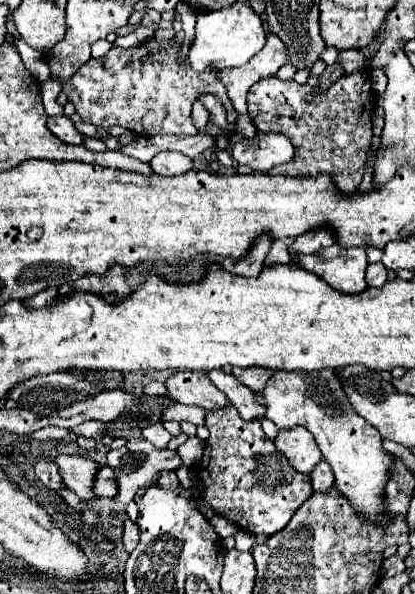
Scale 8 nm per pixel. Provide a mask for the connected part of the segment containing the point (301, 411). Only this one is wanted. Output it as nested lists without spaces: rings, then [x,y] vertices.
[[[323,369],[323,373],[311,373],[311,375],[297,373],[297,371],[289,371],[289,373],[275,371],[273,377],[267,381],[265,389],[261,391],[261,395],[265,397],[267,419],[271,419],[279,429],[291,429],[295,425],[307,427],[313,433],[315,443],[319,445],[319,449],[323,453],[323,459],[329,463],[331,471],[335,473],[335,487],[349,499],[349,505],[359,515],[359,519],[369,525],[385,527],[385,515],[389,517],[389,523],[393,523],[393,519],[385,507],[385,483],[393,475],[391,473],[393,455],[383,449],[383,437],[377,435],[377,429],[373,429],[369,423],[365,423],[365,419],[361,419],[361,415],[357,415],[353,411],[353,407],[349,407],[349,399],[343,393],[337,371],[339,369]]]

